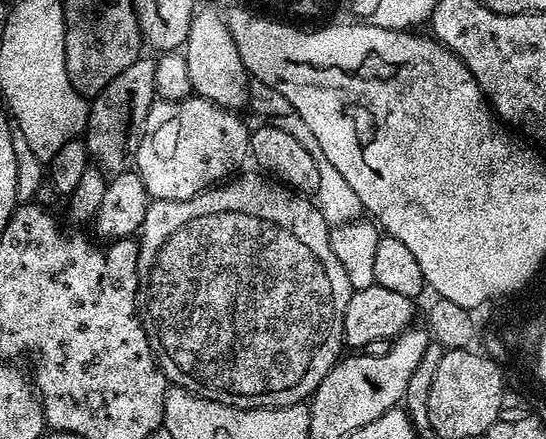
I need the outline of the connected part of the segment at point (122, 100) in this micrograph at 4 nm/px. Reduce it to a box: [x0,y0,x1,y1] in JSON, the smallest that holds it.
[86,58,157,173]

